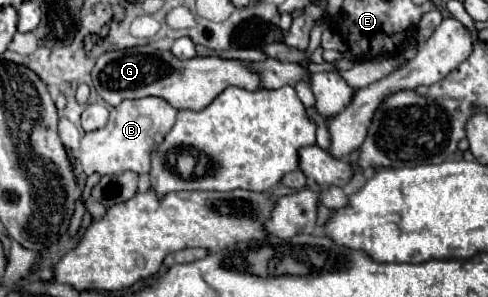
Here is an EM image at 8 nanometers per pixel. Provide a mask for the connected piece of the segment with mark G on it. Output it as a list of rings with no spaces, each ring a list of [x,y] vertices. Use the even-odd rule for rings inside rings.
[[[139,45],[123,51],[109,51],[101,55],[91,71],[93,87],[97,95],[111,107],[125,99],[141,97],[161,97],[175,109],[205,109],[221,91],[227,87],[243,87],[249,91],[259,89],[259,75],[249,71],[247,63],[227,61],[221,57],[193,57],[189,61],[175,59],[169,51],[159,51],[153,45]]]

